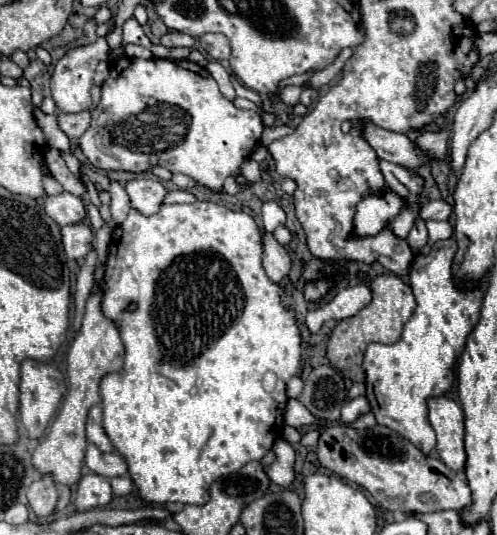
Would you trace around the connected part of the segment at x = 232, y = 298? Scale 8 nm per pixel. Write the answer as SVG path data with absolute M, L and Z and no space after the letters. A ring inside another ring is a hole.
M214 202L164 204L164 206L160 208L160 212L154 214L154 216L142 216L142 214L138 214L138 210L132 208L130 214L128 214L128 218L126 218L120 226L116 226L116 230L114 230L114 234L112 234L110 258L108 258L108 262L106 262L106 266L104 266L104 292L102 292L102 302L100 302L100 306L102 306L102 314L118 326L120 336L122 336L122 342L124 342L124 348L126 348L126 354L124 354L124 366L122 366L122 370L106 374L106 376L102 378L102 382L100 382L100 396L102 396L102 410L104 410L104 430L106 430L108 438L112 440L114 448L116 448L116 450L122 454L122 458L126 460L128 472L130 472L134 484L138 486L140 496L142 496L144 500L148 500L148 502L158 502L158 504L166 504L166 502L206 504L206 502L208 502L208 488L210 488L210 484L212 484L214 480L218 480L218 478L222 478L222 476L228 476L228 474L240 470L246 462L262 460L264 454L274 446L274 442L276 442L278 436L282 434L282 428L284 428L284 408L286 408L286 402L288 402L288 396L286 396L286 382L288 382L288 380L298 372L298 368L300 368L300 362L302 362L302 334L300 334L300 328L298 328L298 324L296 324L296 312L284 308L284 304L282 304L284 286L272 282L272 280L266 276L264 268L262 268L262 252L264 252L264 250L262 250L262 232L260 232L260 228L258 228L258 224L254 222L254 218L252 218L250 214L246 214L246 212L234 212L234 210L230 210L230 208L226 208L226 206L220 206L220 204L214 204ZM130 304L136 304L136 308L134 308L134 310L128 310ZM266 372L270 372L268 390L266 390L266 386L264 386L264 376L266 376Z

